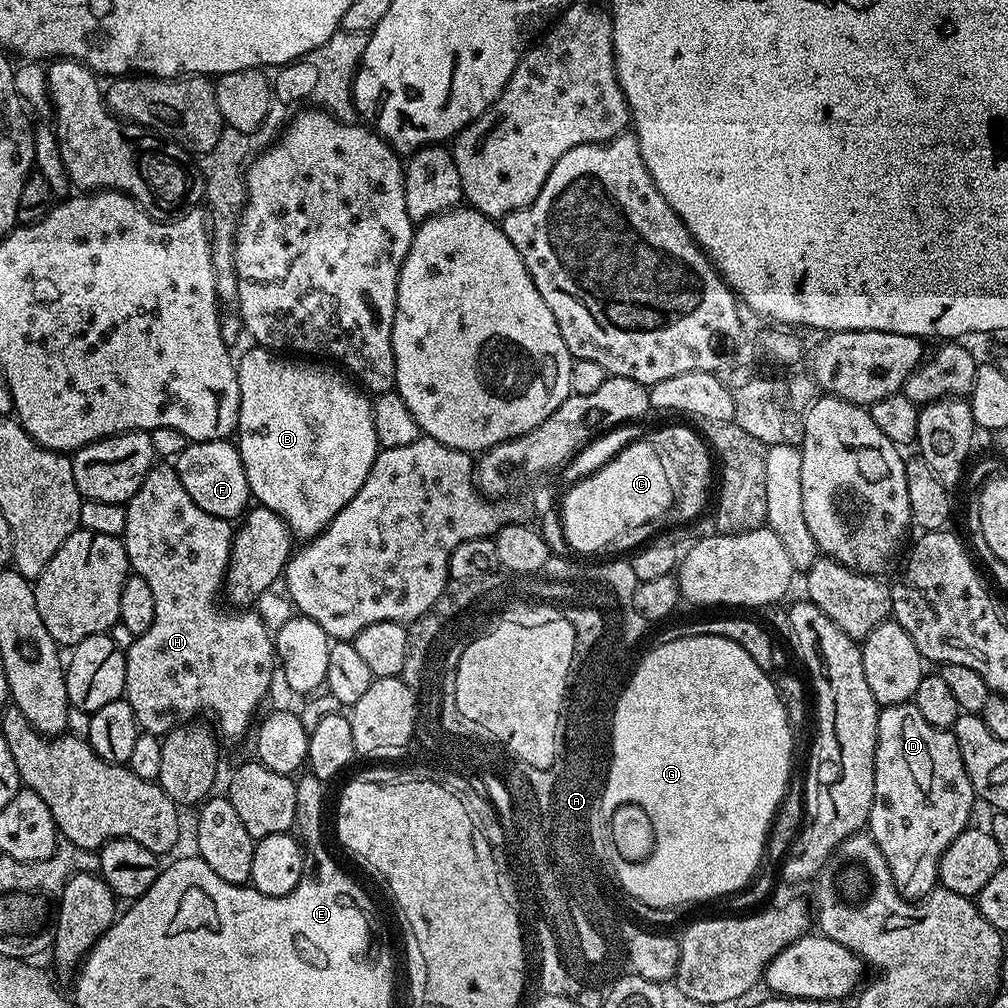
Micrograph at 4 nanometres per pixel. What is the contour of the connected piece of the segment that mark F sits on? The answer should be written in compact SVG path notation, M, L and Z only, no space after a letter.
M231 439L189 443L188 448L175 457L174 467L182 486L186 486L186 494L190 494L190 498L194 498L194 502L198 502L206 514L214 514L229 522L243 517L250 504L248 479L240 449Z

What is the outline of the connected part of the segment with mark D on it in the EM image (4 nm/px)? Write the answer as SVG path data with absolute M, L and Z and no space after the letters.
M889 704L880 708L876 727L876 769L874 770L874 802L866 825L876 845L884 852L898 894L905 900L929 896L940 878L940 853L948 848L958 834L969 827L968 815L978 797L966 774L955 731L935 728L918 714L916 705Z

